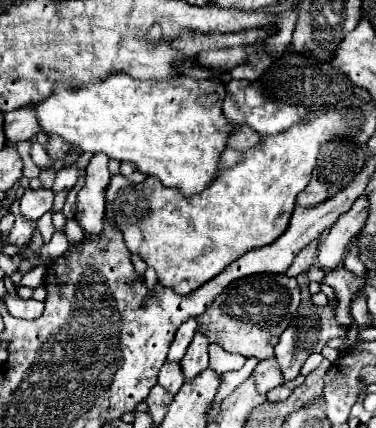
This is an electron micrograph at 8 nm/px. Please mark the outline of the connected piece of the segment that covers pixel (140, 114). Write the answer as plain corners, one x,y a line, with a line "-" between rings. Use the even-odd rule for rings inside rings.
116,74
116,76
110,76
108,80
104,80
100,84
84,84
84,88
76,88
76,90
68,90
68,88
64,88
64,84
56,84
54,94
48,100
36,104
34,110
36,110
36,118
38,118
38,122
40,122
40,126
42,126
44,132
58,134
66,142
70,142
72,146
80,146
84,152
92,152
92,154
104,152
104,154
108,154
114,160
134,162
140,172
144,172
148,176
160,178
160,182
164,186
168,186
168,188
180,188
184,194
196,194
196,192
202,192
204,188
208,188
212,184
212,180
220,174
220,168
218,168
220,156
226,150
230,132
234,128
234,124
230,120
226,120
226,116
222,114
222,102
224,102
226,94
228,94
226,86
220,84
220,82
212,82
212,80
194,80
194,78
188,78
188,76
174,76
172,80
134,80
134,78
126,76
126,74
-
210,96
214,96
214,100
208,102
208,104
204,104
202,98
210,98

